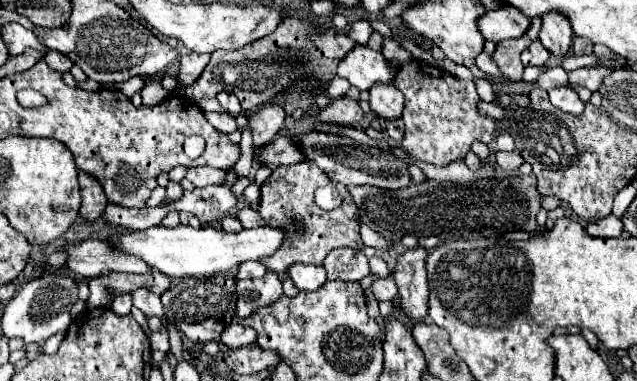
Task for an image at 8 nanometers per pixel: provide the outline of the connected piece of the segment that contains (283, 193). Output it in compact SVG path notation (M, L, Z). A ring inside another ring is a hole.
M308 161L296 163L292 167L278 167L264 181L262 201L258 207L260 217L268 225L280 227L280 223L288 223L288 219L292 219L292 215L296 215L296 219L304 219L304 225L308 227L308 231L304 231L304 235L300 235L300 239L288 239L288 243L284 243L284 247L280 247L280 251L276 251L276 255L272 255L272 259L262 259L262 263L268 267L268 271L284 273L294 263L322 265L326 255L334 249L340 249L340 247L362 249L364 247L360 233L358 233L358 211L356 211L356 205L352 203L352 197L348 195L346 187L338 185L338 191L344 199L342 207L324 211L314 203L314 191L322 185L328 185L328 181L330 181L328 175L324 175L314 163L308 163Z

